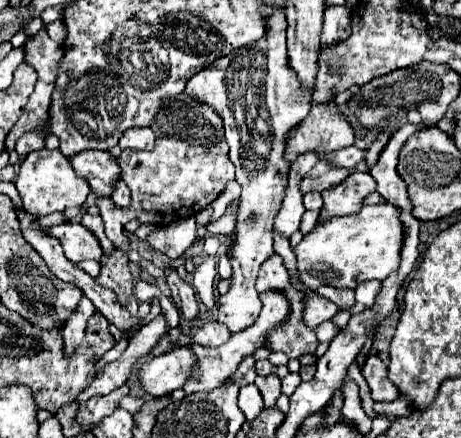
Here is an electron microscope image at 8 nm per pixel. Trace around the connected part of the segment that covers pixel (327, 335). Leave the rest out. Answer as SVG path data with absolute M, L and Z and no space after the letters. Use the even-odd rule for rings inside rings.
M331 320L321 323L315 329L315 333L319 342L331 341L340 331Z

